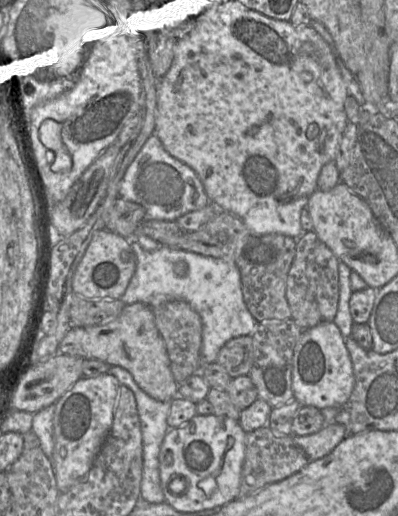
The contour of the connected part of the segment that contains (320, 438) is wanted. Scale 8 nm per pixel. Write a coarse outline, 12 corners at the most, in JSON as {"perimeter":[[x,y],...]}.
{"perimeter":[[333,423],[314,434],[293,436],[309,461],[331,453],[347,435]]}

